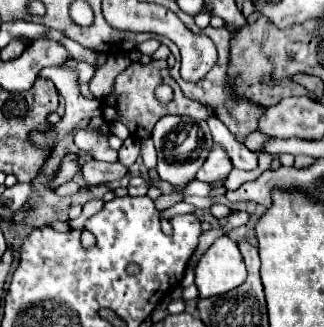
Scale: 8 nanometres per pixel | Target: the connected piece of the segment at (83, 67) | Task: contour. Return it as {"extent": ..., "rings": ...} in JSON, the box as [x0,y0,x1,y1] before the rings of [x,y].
{"extent":[66,59,95,83],"rings":[[[68,59],[66,65],[72,65],[72,69],[76,69],[78,72],[78,81],[80,81],[80,83],[89,82],[94,75],[95,67],[87,63]]]}

